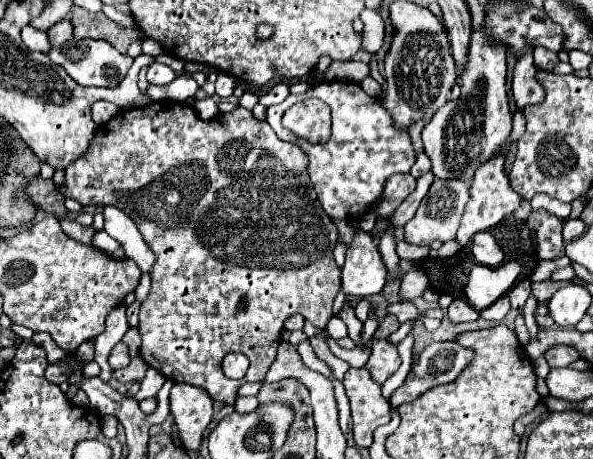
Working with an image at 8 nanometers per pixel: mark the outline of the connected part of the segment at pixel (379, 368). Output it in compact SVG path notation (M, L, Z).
M373 339L373 351L365 369L371 373L375 383L385 383L401 365L401 357L397 353L397 345L389 339Z

